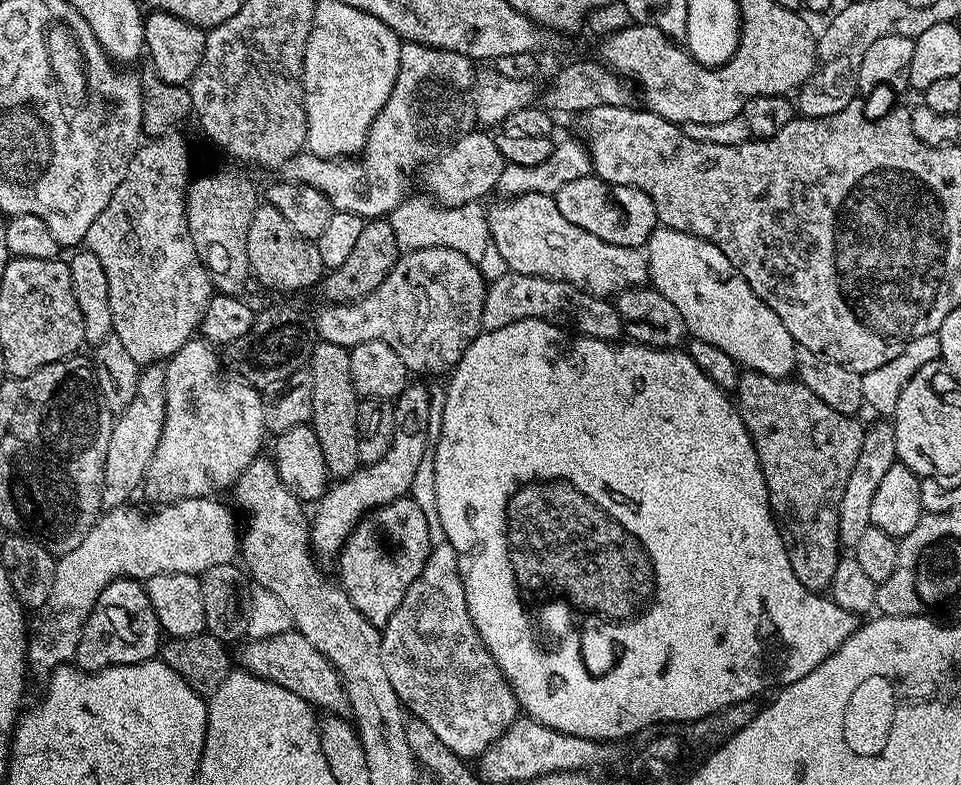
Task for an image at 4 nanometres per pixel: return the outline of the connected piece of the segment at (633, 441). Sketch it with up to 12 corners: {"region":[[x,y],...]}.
{"region":[[481,331],[438,518],[521,709],[620,742],[806,678],[687,351]]}

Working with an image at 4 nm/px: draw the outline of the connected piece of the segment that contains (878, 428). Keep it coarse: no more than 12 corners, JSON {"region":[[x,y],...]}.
{"region":[[892,424],[867,425],[838,502],[838,534],[855,550],[870,505],[898,463]]}

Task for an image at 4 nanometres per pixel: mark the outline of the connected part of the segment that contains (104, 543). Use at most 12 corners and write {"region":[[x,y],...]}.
{"region":[[212,496],[143,516],[109,508],[59,557],[31,617],[28,666],[76,659],[115,580],[200,576],[237,559],[237,513]]}

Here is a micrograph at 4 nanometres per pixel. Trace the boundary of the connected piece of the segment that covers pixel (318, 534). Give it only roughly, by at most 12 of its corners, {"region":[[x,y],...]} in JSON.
{"region":[[432,396],[392,404],[390,450],[333,483],[311,517],[312,550],[339,557],[368,513],[407,497],[430,454]]}

